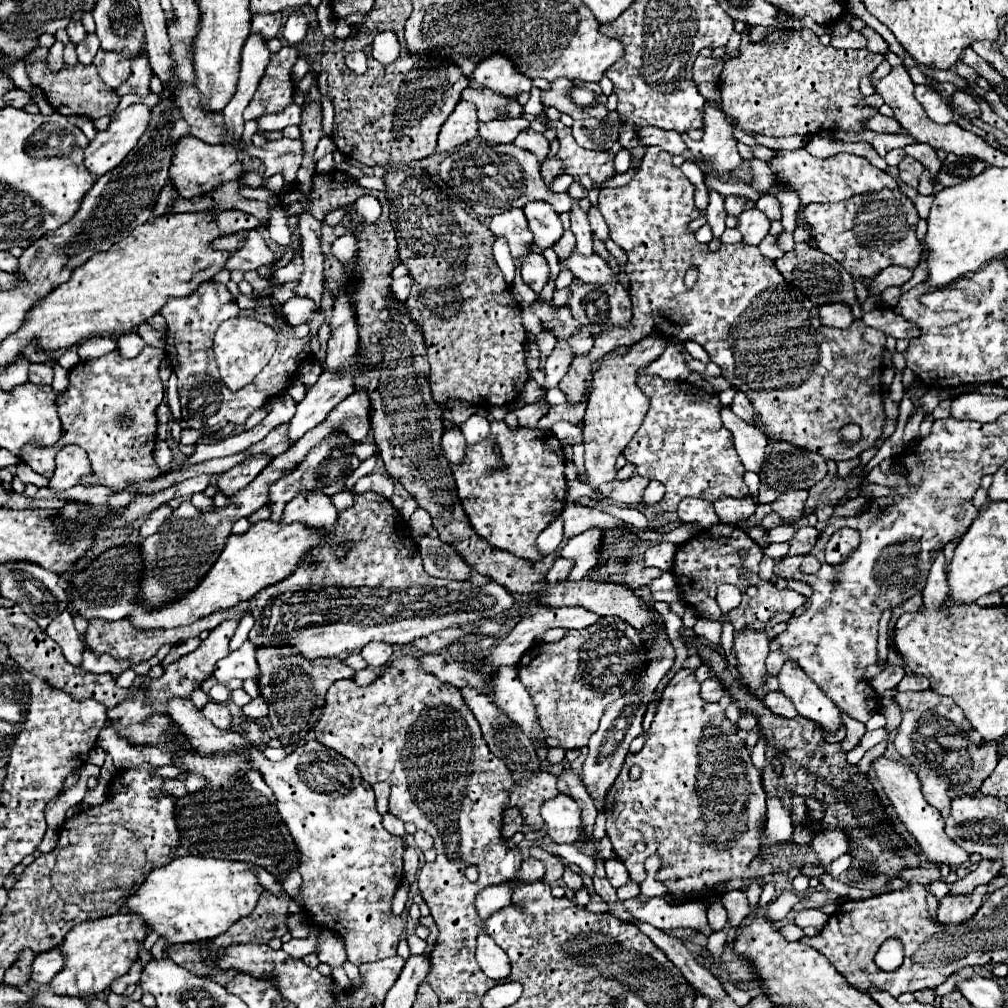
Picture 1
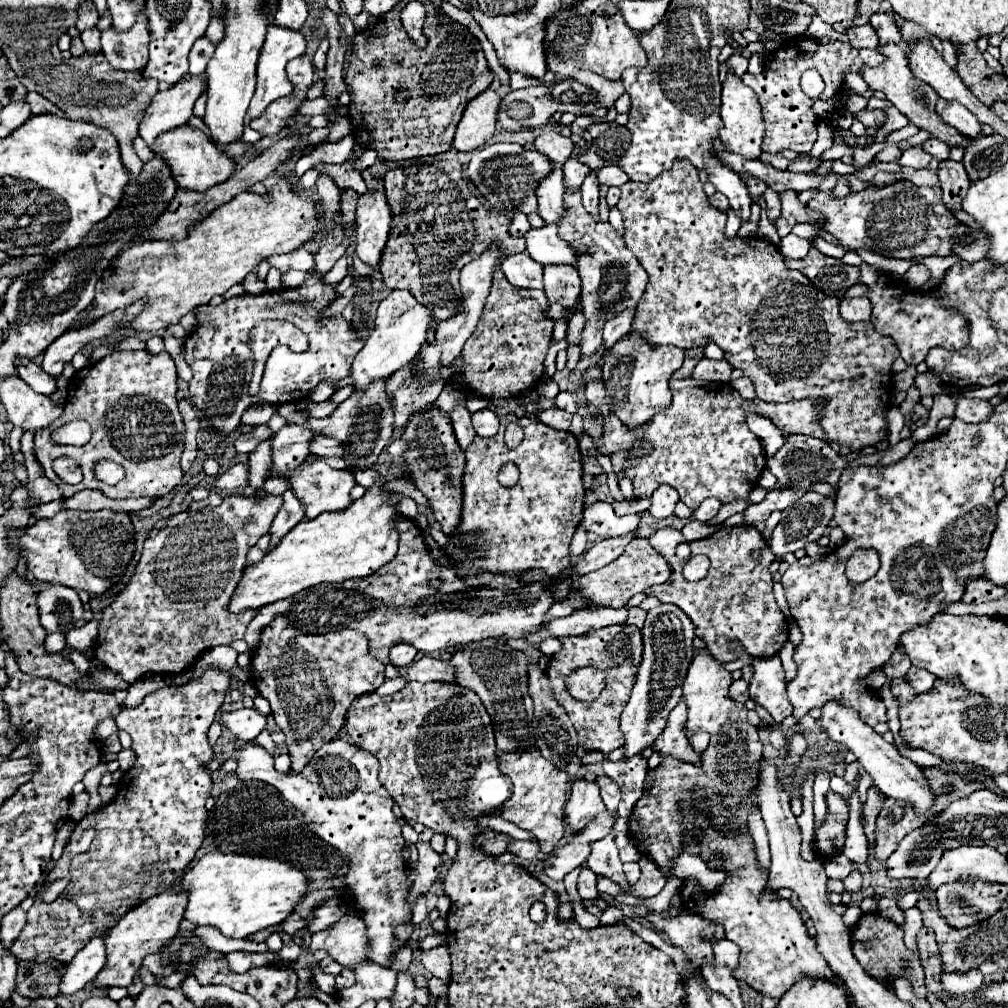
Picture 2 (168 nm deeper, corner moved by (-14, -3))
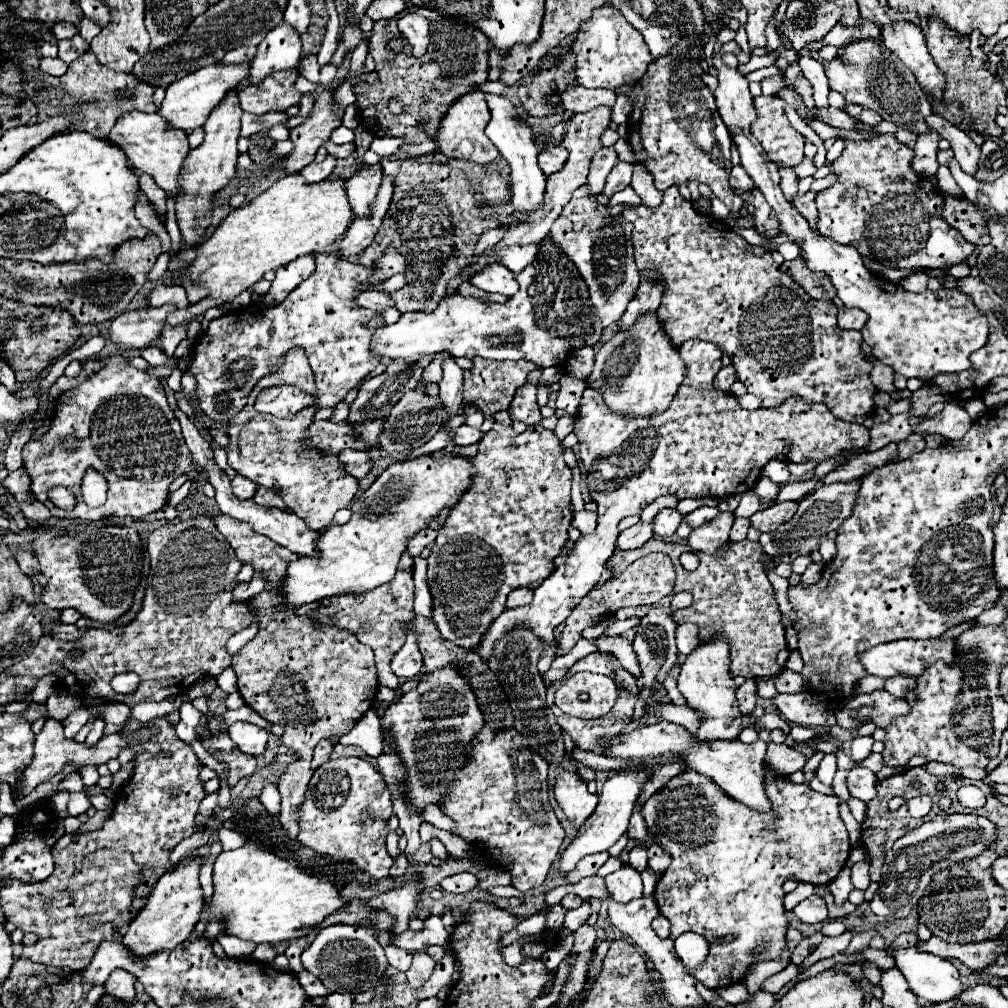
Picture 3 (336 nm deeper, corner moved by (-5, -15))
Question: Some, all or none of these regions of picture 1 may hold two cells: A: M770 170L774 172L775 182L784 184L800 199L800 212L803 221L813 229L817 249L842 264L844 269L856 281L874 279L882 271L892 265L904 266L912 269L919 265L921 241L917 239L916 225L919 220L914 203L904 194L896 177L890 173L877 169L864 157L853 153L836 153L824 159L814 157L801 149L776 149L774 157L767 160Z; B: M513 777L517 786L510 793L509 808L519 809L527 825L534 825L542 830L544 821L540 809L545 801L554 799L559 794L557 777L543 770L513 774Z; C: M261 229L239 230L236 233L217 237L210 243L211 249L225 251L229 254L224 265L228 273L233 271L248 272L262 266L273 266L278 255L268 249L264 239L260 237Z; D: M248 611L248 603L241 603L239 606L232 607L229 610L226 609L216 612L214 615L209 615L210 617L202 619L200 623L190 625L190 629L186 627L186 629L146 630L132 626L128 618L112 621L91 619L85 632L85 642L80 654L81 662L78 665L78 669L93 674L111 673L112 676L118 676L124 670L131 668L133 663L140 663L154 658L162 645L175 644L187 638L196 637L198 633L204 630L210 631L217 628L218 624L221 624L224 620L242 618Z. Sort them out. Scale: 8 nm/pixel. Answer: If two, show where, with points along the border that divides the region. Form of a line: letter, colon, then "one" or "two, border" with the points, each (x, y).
A: two, border (903, 194), (884, 187), (837, 202), (809, 202), (800, 209)
B: one
C: one
D: two, border (84, 642), (99, 654), (101, 652), (108, 652), (116, 659), (128, 659), (133, 662)

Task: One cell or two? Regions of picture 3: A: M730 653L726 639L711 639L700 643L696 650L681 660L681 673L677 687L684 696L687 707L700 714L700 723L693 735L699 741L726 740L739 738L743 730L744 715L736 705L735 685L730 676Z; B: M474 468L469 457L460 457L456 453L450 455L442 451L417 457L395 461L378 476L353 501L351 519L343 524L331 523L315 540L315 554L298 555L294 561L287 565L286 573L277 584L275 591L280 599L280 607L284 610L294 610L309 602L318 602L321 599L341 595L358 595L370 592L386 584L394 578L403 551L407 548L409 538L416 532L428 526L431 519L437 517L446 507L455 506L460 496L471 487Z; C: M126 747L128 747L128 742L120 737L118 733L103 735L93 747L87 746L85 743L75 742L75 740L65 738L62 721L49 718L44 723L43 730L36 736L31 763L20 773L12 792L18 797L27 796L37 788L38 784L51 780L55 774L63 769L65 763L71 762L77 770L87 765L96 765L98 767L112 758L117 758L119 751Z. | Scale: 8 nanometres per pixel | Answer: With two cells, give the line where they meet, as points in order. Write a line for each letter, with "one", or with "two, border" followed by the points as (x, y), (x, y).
A: one
B: one
C: one

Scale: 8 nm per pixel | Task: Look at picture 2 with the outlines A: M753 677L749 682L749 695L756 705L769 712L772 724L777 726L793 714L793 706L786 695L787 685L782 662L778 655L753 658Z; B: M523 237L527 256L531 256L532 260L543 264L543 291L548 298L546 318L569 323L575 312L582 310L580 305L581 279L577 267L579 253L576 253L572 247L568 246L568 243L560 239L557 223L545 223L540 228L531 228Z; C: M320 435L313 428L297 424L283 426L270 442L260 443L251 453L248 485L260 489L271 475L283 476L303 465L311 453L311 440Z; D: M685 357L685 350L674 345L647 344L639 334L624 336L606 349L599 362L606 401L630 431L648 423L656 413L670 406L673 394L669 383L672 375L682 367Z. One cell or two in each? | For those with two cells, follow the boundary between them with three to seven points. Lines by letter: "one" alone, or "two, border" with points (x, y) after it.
A: one
B: two, border (543, 265), (547, 263), (570, 263), (576, 266)
C: two, border (270, 442), (271, 457), (269, 469), (271, 474)
D: one

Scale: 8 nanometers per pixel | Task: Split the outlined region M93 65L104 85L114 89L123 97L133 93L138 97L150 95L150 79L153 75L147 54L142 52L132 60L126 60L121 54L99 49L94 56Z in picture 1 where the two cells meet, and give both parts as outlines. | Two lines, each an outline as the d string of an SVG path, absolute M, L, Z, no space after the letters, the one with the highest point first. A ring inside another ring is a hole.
M99 49L94 56L93 65L104 85L116 90L125 83L131 72L131 60L121 57L121 54Z
M142 52L131 60L131 72L125 83L116 88L119 97L133 93L138 97L150 95L150 79L153 75L147 54Z

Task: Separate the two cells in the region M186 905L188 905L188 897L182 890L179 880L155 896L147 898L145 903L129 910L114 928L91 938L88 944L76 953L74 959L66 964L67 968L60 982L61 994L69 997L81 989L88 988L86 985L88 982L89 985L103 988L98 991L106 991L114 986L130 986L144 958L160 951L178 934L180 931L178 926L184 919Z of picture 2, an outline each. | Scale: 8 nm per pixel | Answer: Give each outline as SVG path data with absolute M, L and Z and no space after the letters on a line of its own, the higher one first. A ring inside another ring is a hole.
M179 880L155 896L147 898L145 903L138 904L136 908L129 910L114 928L104 933L103 941L105 952L107 952L107 962L104 969L101 969L100 974L93 980L93 986L103 988L98 991L106 991L114 986L130 986L134 975L141 968L144 958L160 951L178 934L180 931L178 926L184 919L186 905L188 905L188 897L182 890Z
M99 934L76 953L74 959L67 963L64 977L61 977L60 992L65 996L71 996L81 989L86 989L86 984L92 985L95 977L107 962L107 952L103 941L104 934Z

